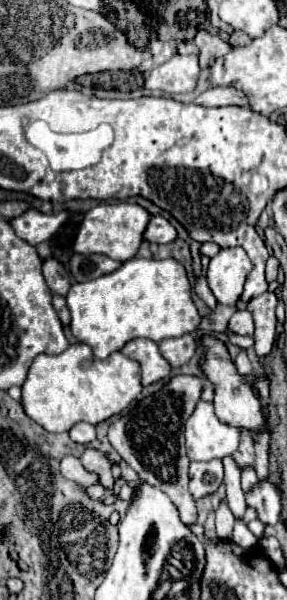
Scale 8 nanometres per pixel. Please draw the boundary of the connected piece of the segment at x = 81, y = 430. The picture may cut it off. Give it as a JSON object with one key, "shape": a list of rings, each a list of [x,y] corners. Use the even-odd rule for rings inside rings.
{"shape":[[[79,422],[69,430],[71,440],[79,442],[79,444],[89,444],[95,440],[95,426],[87,424],[87,422]]]}

